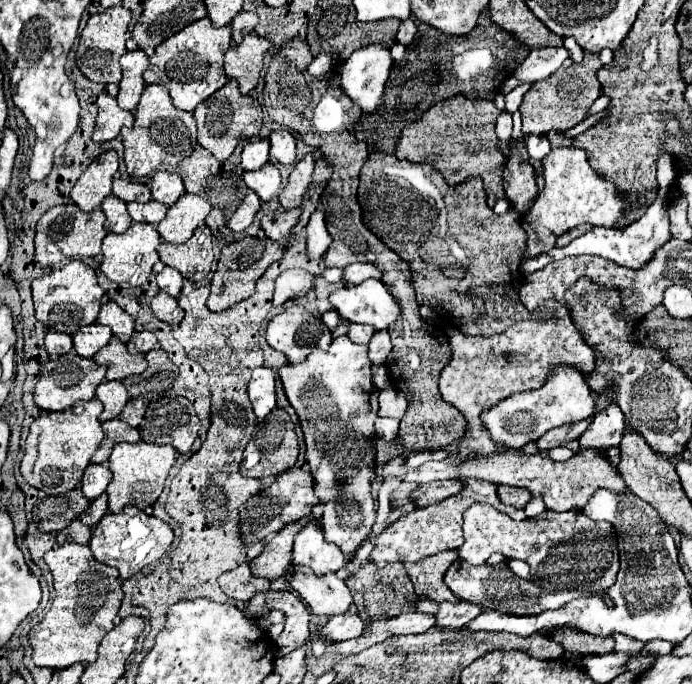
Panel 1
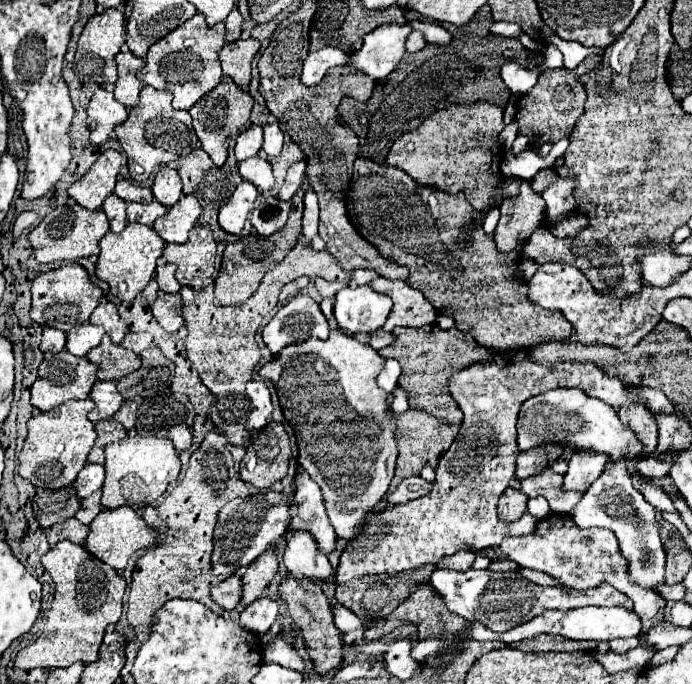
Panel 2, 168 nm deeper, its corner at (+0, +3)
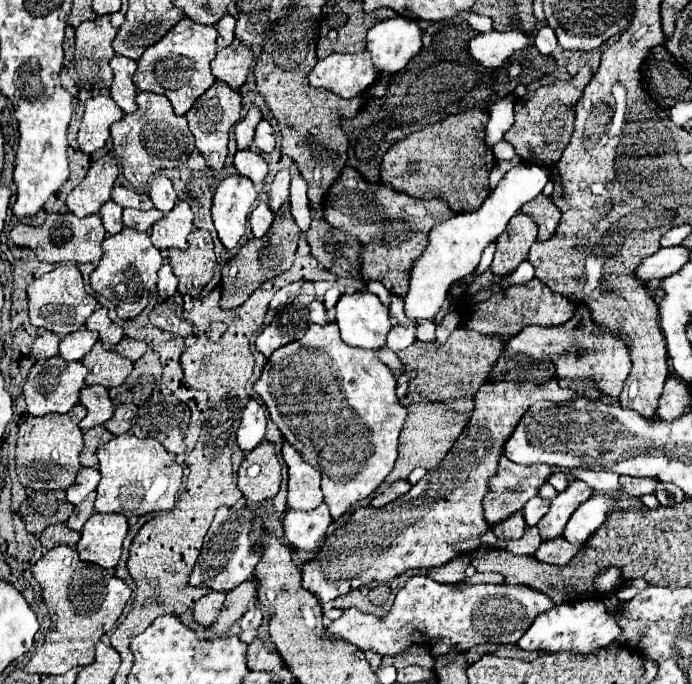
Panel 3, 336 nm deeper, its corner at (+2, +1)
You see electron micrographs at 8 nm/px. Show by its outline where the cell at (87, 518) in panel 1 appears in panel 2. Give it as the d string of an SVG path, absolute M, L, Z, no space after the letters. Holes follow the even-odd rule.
M95 491L91 497L87 497L87 499L81 501L81 509L77 511L77 519L79 519L83 525L89 525L89 523L97 517L97 513L99 513L101 509L103 509L103 507L101 507L101 491Z

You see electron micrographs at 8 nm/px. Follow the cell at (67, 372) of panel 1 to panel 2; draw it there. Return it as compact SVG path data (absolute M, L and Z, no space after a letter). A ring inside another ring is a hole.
M69 351L47 355L39 365L37 381L31 385L31 405L39 411L51 411L69 399L87 399L93 383L97 381L95 373L97 367L87 357L73 357Z

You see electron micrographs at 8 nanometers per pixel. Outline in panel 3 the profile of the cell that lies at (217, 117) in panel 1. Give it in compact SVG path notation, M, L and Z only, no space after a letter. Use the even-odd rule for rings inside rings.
M215 81L213 87L209 91L205 91L205 95L201 95L193 107L187 111L187 121L189 121L189 129L195 137L195 145L199 149L199 153L205 157L207 165L215 171L223 169L225 157L227 157L227 141L229 141L229 131L231 127L235 127L241 119L241 95L239 91L231 89L227 83Z

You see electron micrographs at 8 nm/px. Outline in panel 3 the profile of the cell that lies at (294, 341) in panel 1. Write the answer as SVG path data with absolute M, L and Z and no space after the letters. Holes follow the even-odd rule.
M299 295L289 305L285 305L275 319L259 333L255 339L257 351L261 351L265 357L269 357L275 349L301 339L309 325L327 325L327 313L321 303L321 299L313 295Z

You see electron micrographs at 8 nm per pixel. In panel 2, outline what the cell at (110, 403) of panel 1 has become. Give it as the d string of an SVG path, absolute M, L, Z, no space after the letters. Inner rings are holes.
M97 381L93 385L89 397L95 403L93 411L89 413L89 421L91 423L111 417L121 407L121 403L123 403L123 397L119 395L119 391L117 391L113 381Z

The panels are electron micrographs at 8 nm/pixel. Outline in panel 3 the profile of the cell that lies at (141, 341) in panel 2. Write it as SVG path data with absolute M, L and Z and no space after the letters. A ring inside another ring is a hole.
M123 337L123 339L115 345L115 351L117 351L121 357L127 357L127 359L131 359L131 361L137 361L137 359L147 351L147 343L145 343L145 341L135 341L135 339Z

